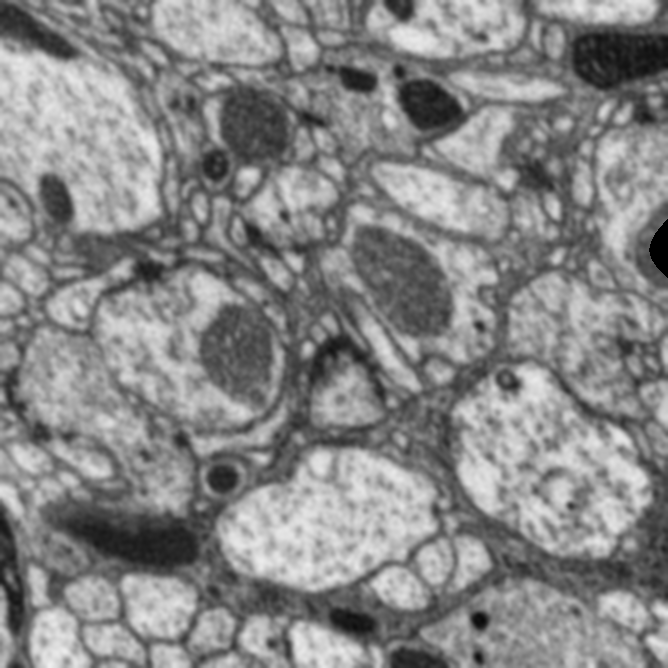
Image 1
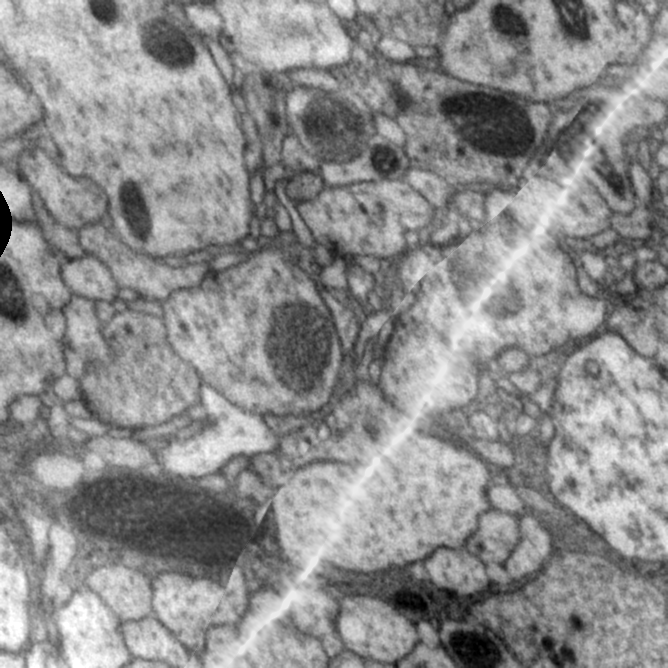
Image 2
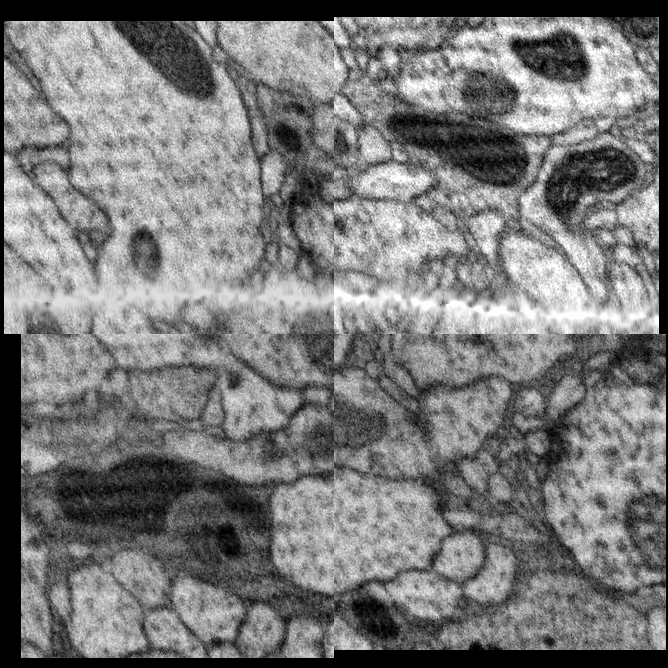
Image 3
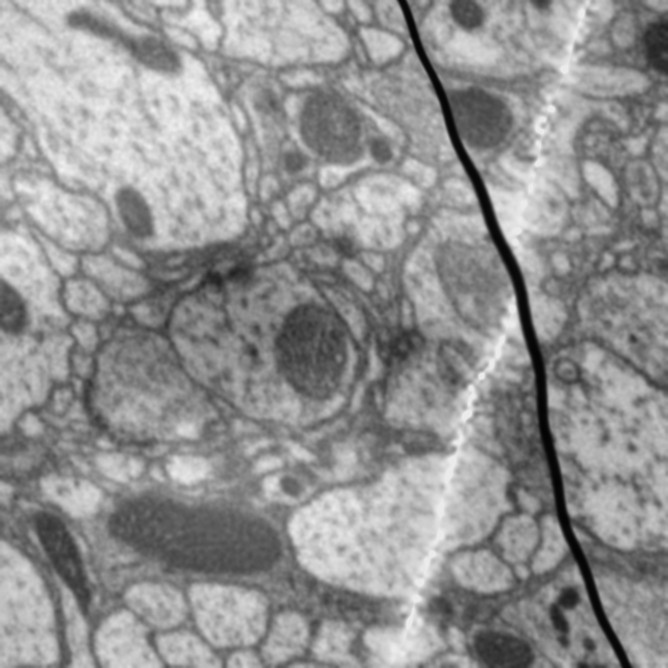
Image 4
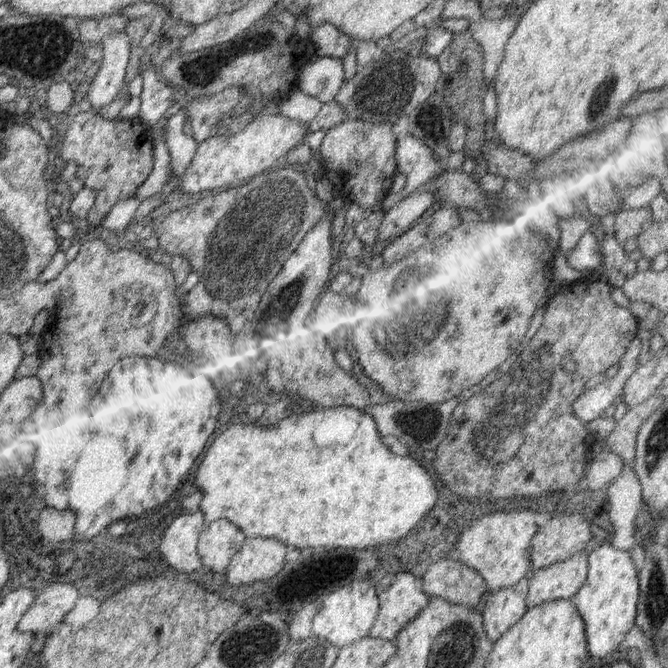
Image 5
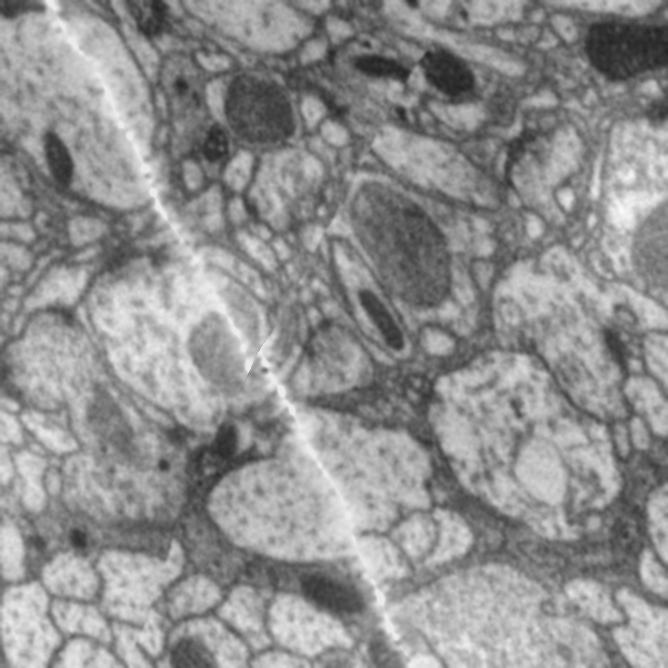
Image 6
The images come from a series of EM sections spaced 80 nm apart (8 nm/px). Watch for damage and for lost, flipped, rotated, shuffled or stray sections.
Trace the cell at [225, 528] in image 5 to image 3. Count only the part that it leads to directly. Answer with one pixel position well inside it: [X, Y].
[459, 558]

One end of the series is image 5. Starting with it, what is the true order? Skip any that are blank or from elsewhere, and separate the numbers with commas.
5, 6, 1, 4, 2, 3

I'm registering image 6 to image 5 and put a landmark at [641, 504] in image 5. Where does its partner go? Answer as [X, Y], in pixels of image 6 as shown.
[0, 541]

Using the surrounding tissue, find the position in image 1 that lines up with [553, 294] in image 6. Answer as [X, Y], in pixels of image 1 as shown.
[561, 314]

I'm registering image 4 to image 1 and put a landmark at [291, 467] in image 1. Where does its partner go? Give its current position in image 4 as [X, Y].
[373, 472]

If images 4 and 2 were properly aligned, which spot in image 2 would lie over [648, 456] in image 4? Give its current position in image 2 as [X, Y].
[664, 466]

